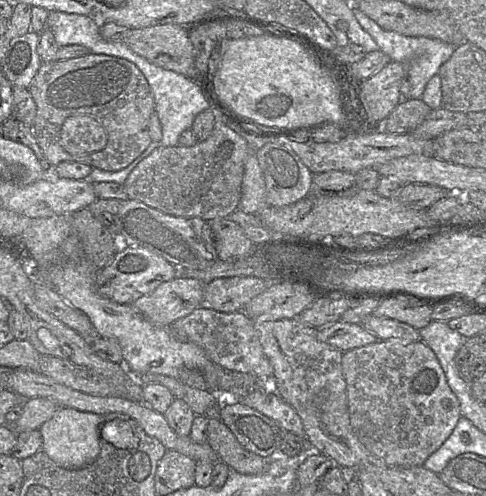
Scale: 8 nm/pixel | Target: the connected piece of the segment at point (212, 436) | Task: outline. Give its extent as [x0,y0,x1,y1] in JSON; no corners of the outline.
[207,418,269,474]

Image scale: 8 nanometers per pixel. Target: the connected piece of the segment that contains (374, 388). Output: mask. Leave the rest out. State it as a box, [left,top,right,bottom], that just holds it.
[342,340,460,467]

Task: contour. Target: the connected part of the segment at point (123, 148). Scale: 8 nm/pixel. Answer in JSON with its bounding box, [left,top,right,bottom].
[28,28,155,172]

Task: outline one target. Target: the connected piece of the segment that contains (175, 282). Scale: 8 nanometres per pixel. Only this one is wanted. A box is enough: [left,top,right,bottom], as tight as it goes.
[132,277,204,327]

